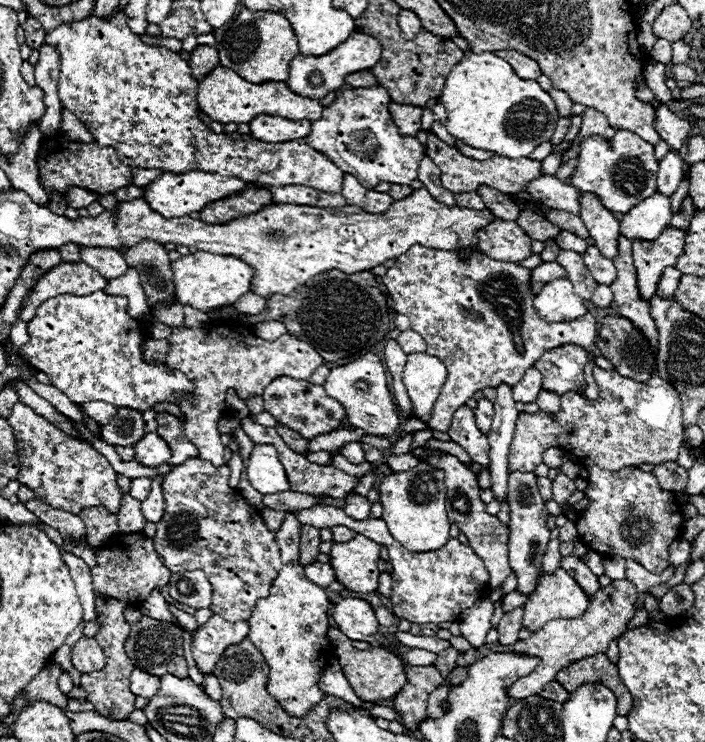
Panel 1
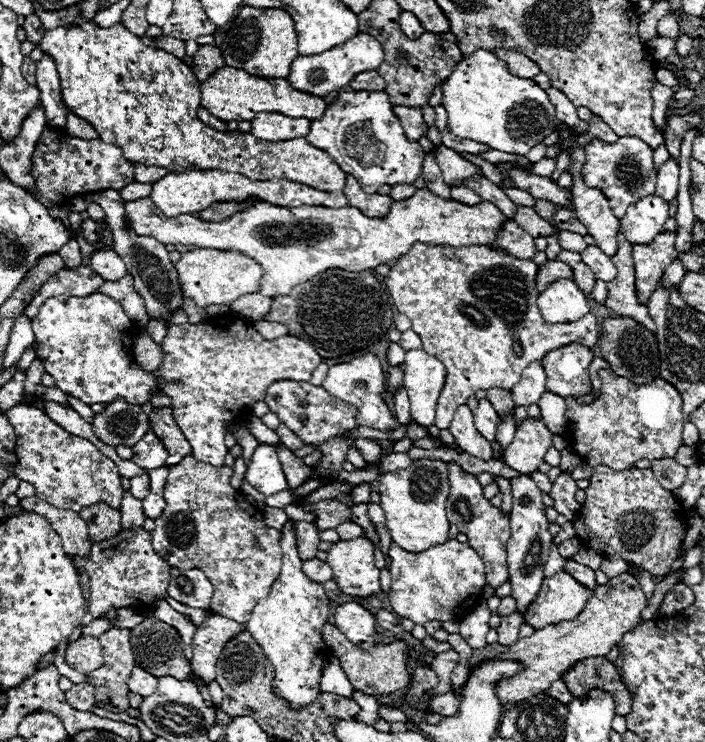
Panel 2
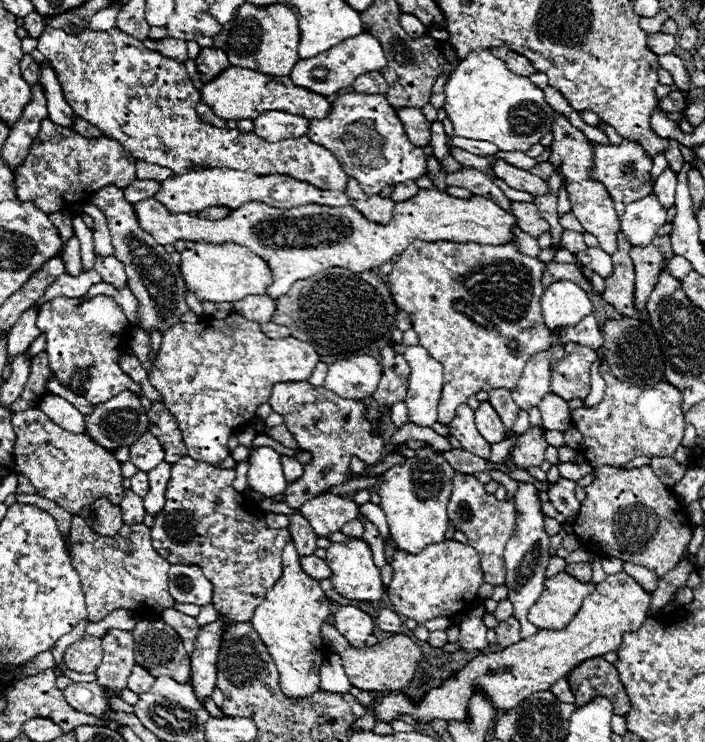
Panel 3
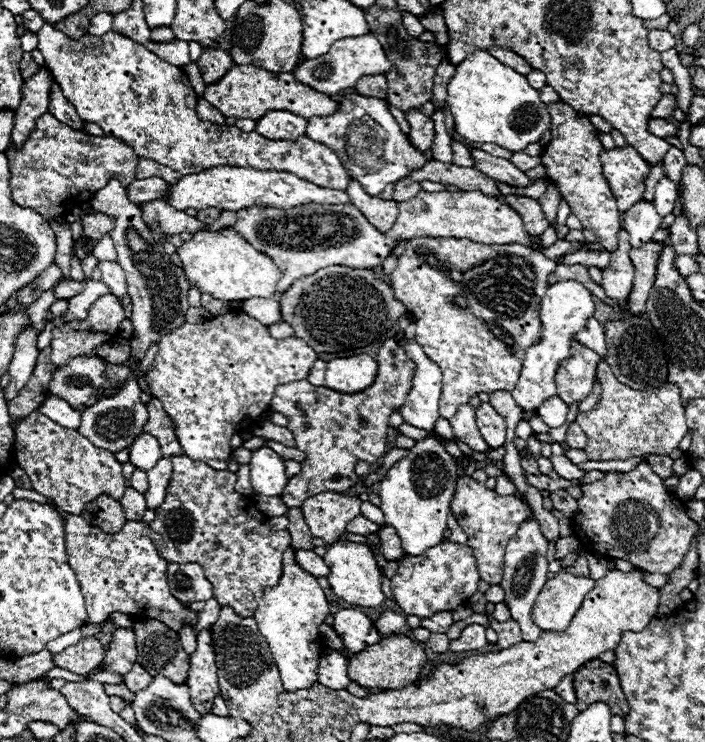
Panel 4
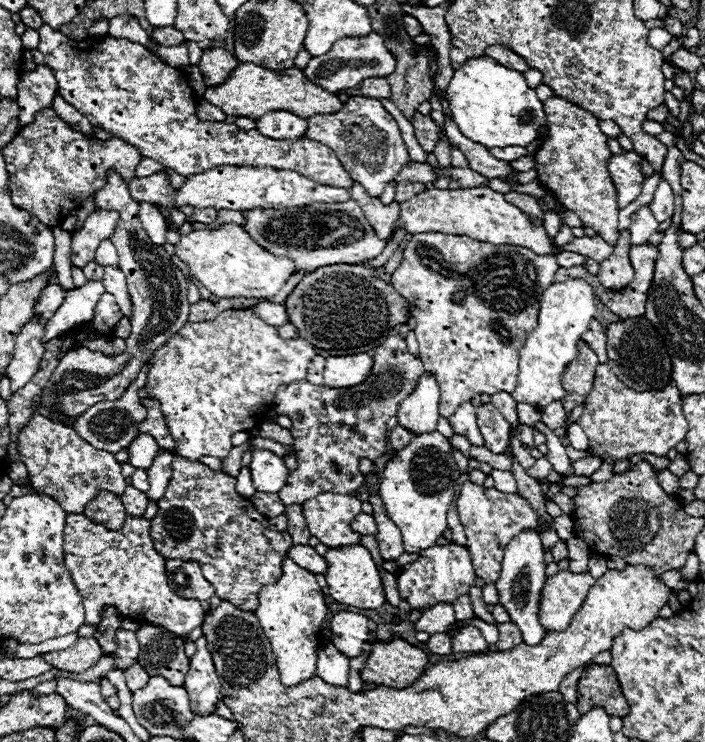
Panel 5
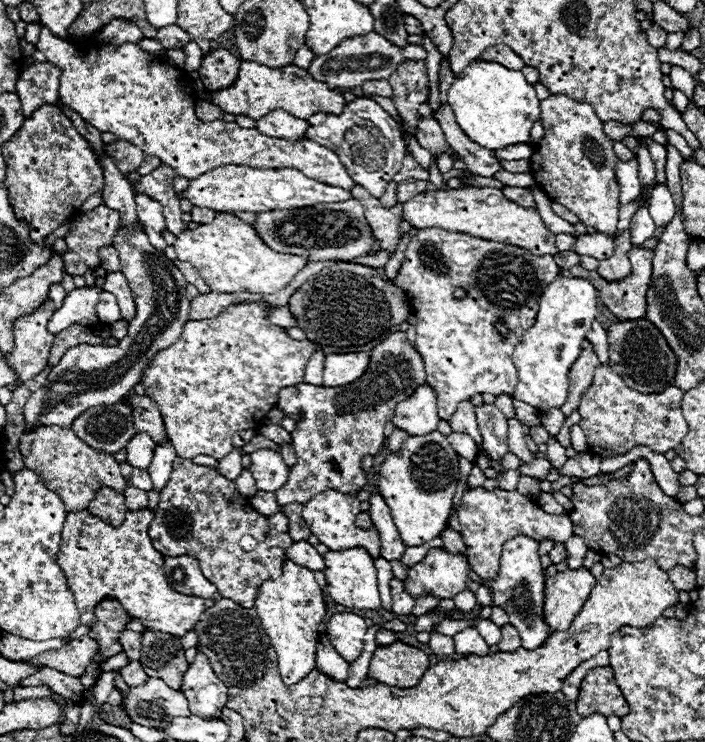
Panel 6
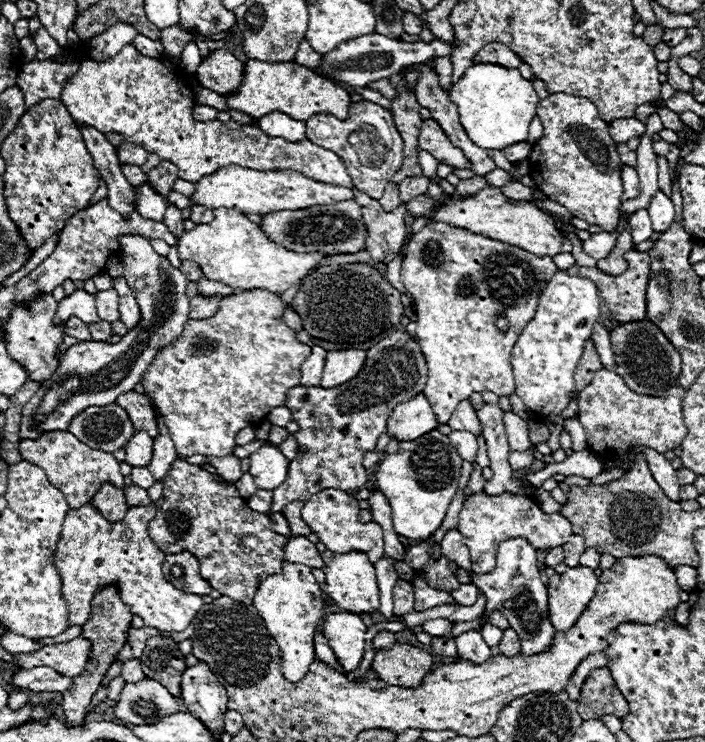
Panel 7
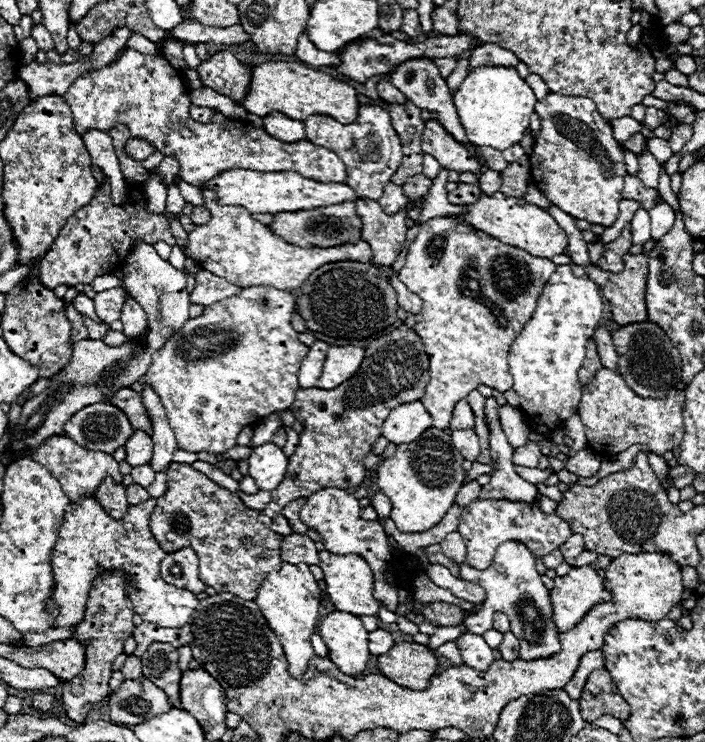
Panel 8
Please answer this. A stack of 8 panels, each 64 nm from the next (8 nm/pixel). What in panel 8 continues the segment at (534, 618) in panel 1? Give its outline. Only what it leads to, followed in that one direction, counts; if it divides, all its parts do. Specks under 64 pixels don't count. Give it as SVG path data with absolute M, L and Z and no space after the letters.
M572 566L566 576L554 578L554 588L550 590L556 628L560 632L572 630L596 602L606 600L610 600L610 592L606 592L602 576L592 566Z

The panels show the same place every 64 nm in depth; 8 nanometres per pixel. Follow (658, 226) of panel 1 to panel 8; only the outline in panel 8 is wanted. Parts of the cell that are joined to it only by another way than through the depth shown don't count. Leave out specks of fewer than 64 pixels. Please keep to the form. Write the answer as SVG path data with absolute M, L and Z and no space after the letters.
M640 208L632 222L630 222L630 230L632 230L632 242L634 244L646 244L650 240L650 218L648 212L644 208Z

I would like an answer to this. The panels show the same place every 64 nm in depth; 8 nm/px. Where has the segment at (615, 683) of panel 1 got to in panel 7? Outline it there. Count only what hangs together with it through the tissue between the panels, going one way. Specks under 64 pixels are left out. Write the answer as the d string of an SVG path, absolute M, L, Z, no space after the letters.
M608 668L592 670L592 674L586 678L582 694L578 698L578 710L584 720L600 718L604 714L624 718L628 714L628 702L616 688Z

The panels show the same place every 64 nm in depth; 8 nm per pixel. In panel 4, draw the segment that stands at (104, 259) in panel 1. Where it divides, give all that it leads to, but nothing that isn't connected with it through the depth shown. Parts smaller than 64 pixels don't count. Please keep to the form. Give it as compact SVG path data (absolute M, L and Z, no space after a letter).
M98 262L98 268L102 272L102 282L108 284L110 292L114 296L124 296L126 294L126 276L124 270L118 262Z

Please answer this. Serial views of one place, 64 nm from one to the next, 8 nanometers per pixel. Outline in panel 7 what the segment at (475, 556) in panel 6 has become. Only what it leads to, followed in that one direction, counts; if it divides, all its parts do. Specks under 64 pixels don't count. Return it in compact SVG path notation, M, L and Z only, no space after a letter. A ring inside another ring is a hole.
M484 490L464 500L464 506L458 514L458 532L464 536L464 542L470 550L472 572L476 574L488 574L496 568L498 546L508 538L526 538L536 550L538 548L552 550L568 542L568 538L574 534L568 518L564 518L562 514L544 514L538 508L538 504L528 496L520 494L488 496L484 494ZM542 516L560 516L560 518L542 518Z

